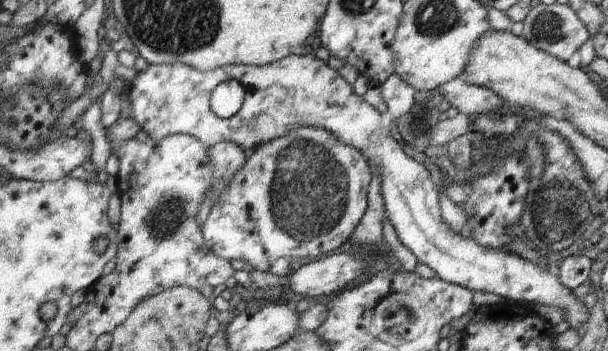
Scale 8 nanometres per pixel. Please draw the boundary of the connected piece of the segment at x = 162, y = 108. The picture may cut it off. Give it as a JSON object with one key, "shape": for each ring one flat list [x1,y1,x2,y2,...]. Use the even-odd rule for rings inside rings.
{"shape":[[294,55,266,66,224,66,208,72,202,72,183,63,149,65,146,70,136,74,136,78,130,84,128,96,132,102,130,117,136,120,136,124,141,130,147,132,151,139,162,139,172,134,189,135,198,138,208,149,220,142,232,140,249,153,263,143,286,136,288,132,302,126,328,130,336,138,340,138,344,144,350,144,360,150,370,167,380,174,382,178,380,190,384,198,386,215,396,230,396,236,416,256,418,263,422,262,429,266,436,272,437,277,469,289,473,293,482,291,499,295,504,301,509,300,528,306,531,306,531,303,558,306,564,314,564,320,575,331,582,328,586,320,589,320,590,310,587,309,583,300,574,298,572,292,566,286,562,286,557,276,550,274,546,268,540,268,538,264,524,260,517,254,484,248,474,239,456,234,440,216,439,194,430,178,431,166,418,164,416,160,410,158,402,146,391,137,391,134,384,132,380,126,381,114,370,106,363,96,355,94,353,86,346,83,336,70,332,70,324,61,315,56],[226,80,238,80,246,88,246,94,244,94,240,112,232,118,222,119,212,113,210,98,214,88]]}

